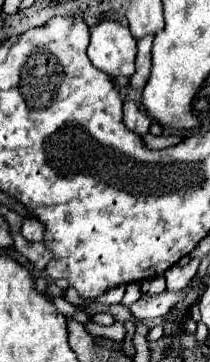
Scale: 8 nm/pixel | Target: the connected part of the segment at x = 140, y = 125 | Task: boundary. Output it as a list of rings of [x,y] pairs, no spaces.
[[[124,102],[124,124],[128,130],[132,130],[134,134],[142,136],[148,132],[152,120],[146,116],[146,112],[140,110],[140,106],[136,106],[134,102]]]

